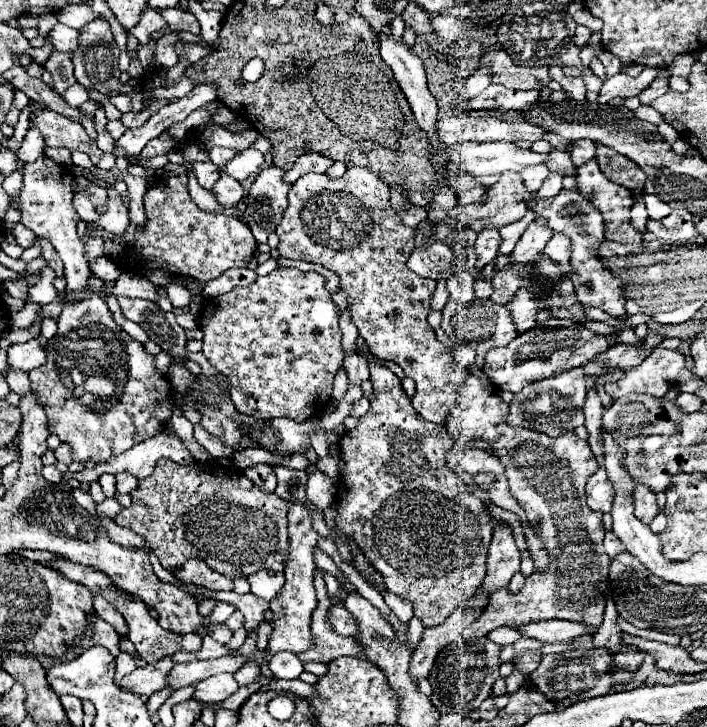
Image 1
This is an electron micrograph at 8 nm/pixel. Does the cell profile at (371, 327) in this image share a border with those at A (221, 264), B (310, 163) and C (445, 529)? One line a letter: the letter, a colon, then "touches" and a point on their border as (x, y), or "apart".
A: apart
B: touches (307, 174)
C: touches (421, 416)

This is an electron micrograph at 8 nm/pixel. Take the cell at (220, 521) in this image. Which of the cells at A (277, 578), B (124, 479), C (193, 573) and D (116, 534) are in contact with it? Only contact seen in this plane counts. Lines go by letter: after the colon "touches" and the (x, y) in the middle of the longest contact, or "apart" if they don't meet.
A: touches (265, 569)
B: touches (136, 488)
C: touches (207, 565)
D: touches (131, 531)

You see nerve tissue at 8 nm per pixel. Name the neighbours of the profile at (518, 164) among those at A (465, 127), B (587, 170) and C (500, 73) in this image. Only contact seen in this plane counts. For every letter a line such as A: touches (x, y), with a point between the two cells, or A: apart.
A: touches (483, 142)
B: apart
C: apart

